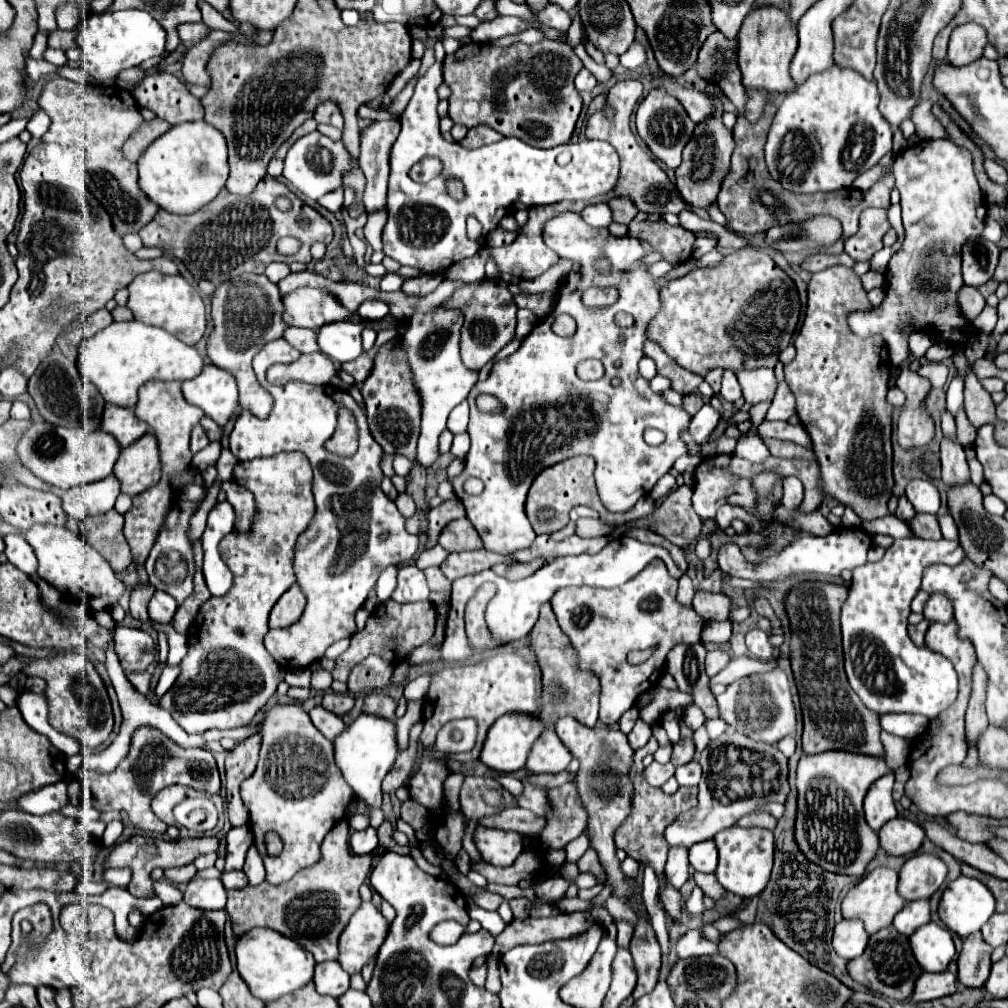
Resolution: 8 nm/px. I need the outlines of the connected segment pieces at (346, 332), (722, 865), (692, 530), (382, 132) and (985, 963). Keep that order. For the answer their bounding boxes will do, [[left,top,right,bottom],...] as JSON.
[[317,314,399,363],[715,827,773,899],[611,485,703,549],[359,121,399,213],[957,933,993,989]]

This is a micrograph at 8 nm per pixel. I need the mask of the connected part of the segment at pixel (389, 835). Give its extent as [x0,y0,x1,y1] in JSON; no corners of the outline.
[377,819,409,853]

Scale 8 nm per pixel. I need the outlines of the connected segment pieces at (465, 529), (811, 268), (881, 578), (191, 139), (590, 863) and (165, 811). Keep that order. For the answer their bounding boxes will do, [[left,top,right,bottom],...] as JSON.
[[437,517,483,553],[801,251,853,273],[841,537,965,715],[137,121,229,215],[577,849,605,880],[151,785,185,825]]

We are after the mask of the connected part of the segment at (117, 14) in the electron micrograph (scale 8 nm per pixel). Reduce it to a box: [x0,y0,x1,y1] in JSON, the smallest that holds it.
[77,9,165,85]

